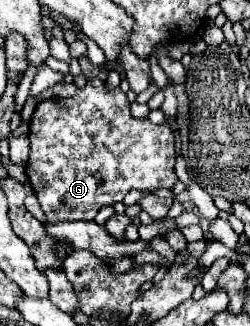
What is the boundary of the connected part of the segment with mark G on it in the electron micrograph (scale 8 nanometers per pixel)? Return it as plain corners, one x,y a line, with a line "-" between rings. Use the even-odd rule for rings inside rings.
90,78
86,82
86,86
78,88
72,98
48,98
48,100
38,102
38,106
36,106
36,110
30,118
28,138
30,138
30,160
28,160
28,166
26,166
26,176
28,176
28,182
30,182
34,194
40,202
44,214
46,214
46,220
52,222
52,224
58,224
58,222
64,222
64,220
94,220
94,216
98,214
98,210
102,206
114,206
116,202
122,202
124,196
130,190
156,190
156,188
168,188
170,190
178,180
176,174
174,174
176,154
174,154
174,134
172,134
170,126
168,124
156,126
146,118
134,118
130,114
130,102
128,102
126,94
120,88
106,90
106,82
100,80
100,78

